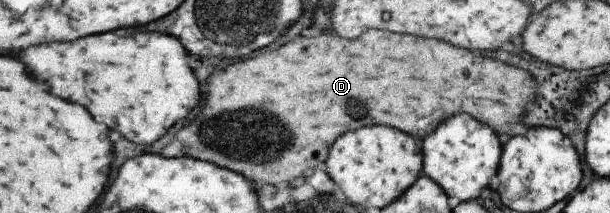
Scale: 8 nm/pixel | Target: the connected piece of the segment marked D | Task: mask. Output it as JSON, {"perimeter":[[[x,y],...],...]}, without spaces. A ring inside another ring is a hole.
{"perimeter":[[[367,29],[358,39],[340,39],[338,35],[322,33],[318,37],[292,39],[278,49],[258,51],[250,59],[214,69],[206,79],[206,93],[200,109],[188,119],[188,125],[176,133],[176,139],[184,143],[184,156],[232,169],[254,180],[258,187],[278,186],[320,167],[328,157],[330,145],[356,127],[380,123],[410,133],[412,137],[424,137],[438,125],[438,121],[462,111],[488,127],[498,129],[504,123],[520,119],[532,93],[534,83],[526,71],[494,59],[476,57],[470,51],[452,47],[444,41],[376,29]],[[268,141],[276,141],[278,145],[272,147],[278,149],[260,147]]]}

